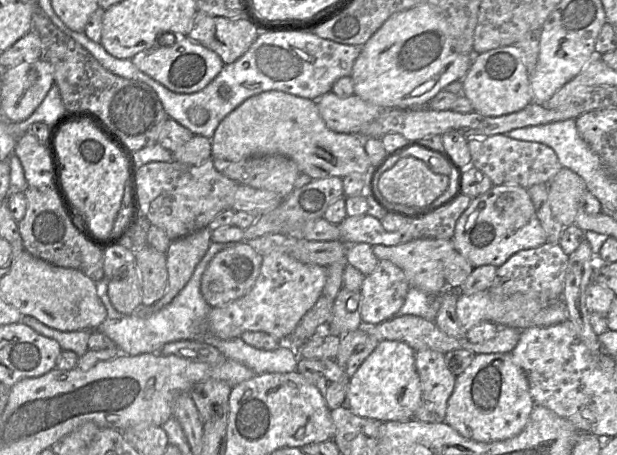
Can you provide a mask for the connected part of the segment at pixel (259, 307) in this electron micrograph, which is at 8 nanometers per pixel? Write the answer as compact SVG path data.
M271 252L262 257L259 276L246 295L211 309L208 330L224 340L240 338L244 332L253 331L264 332L285 341L321 297L326 278L326 267L304 264L286 254Z

